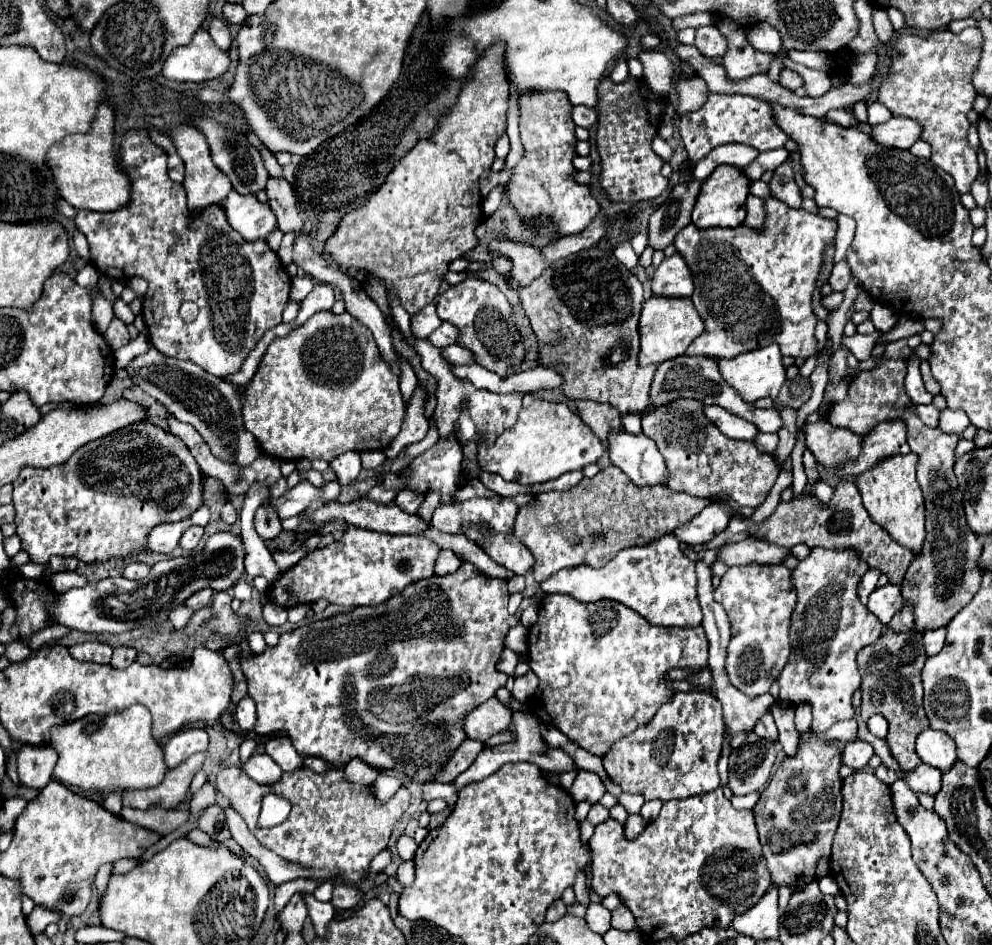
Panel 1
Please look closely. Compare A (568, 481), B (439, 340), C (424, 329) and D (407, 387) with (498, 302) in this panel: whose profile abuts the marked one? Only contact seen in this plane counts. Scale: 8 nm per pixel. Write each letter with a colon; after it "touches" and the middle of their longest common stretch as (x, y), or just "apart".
A: apart
B: touches (454, 326)
C: touches (437, 314)
D: apart

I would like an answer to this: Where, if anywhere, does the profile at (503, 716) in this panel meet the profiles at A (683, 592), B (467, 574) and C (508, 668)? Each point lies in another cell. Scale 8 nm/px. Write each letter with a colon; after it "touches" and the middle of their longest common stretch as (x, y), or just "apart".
A: apart
B: touches (472, 710)
C: apart

